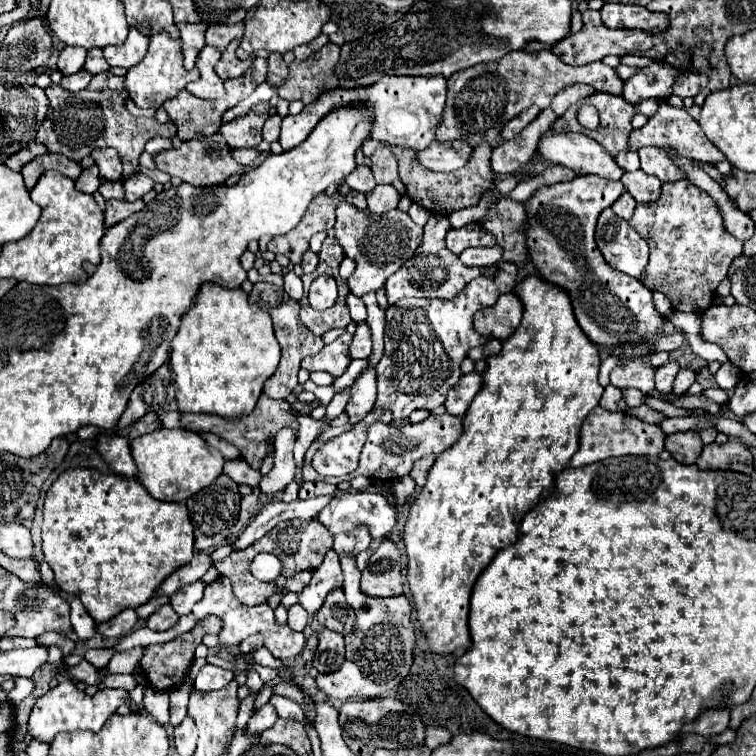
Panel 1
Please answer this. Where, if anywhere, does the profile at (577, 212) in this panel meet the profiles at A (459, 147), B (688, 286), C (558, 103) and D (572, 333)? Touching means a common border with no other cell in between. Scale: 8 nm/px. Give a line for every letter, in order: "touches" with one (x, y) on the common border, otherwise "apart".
A: apart
B: touches (646, 286)
C: apart
D: touches (571, 305)

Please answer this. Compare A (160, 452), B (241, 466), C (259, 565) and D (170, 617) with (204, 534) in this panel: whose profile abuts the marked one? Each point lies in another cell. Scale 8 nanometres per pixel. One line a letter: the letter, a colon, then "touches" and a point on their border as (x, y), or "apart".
A: touches (204, 487)
B: touches (231, 478)
C: apart
D: apart

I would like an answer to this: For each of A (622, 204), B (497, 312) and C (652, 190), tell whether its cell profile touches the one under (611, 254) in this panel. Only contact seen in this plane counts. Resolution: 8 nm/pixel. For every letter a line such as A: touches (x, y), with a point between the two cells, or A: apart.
A: touches (617, 214)
B: apart
C: apart

